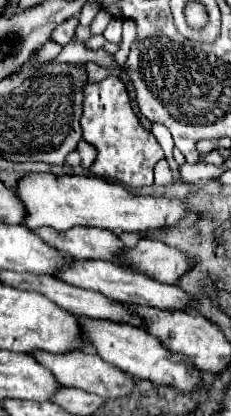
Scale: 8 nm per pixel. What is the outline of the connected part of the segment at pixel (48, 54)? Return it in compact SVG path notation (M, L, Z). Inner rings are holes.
M48 41L46 45L42 45L42 49L40 49L40 53L38 53L38 63L42 65L42 63L48 63L48 61L56 59L60 51L62 51L62 47L60 47L58 43L54 43L54 41Z

